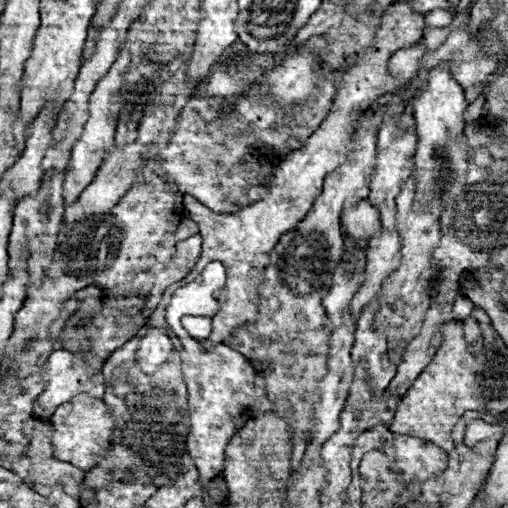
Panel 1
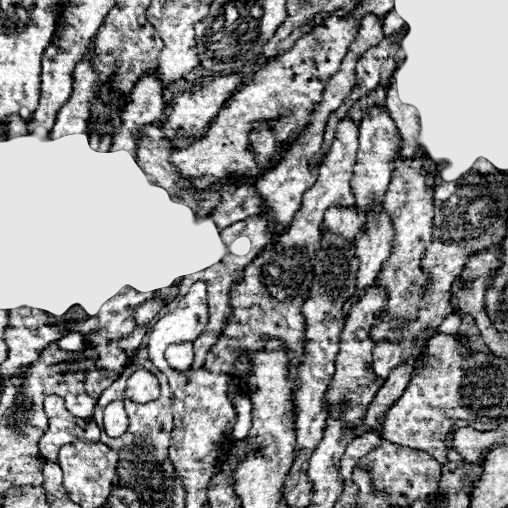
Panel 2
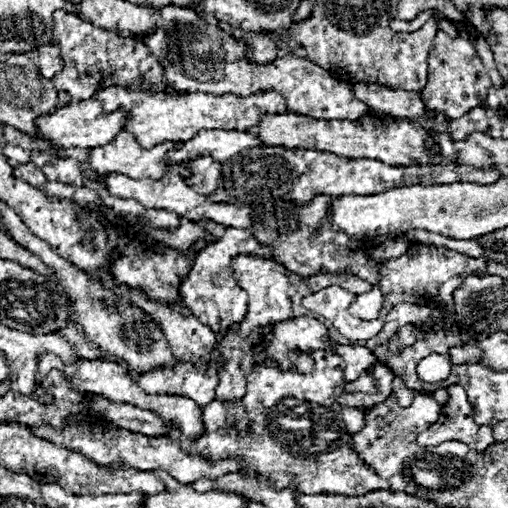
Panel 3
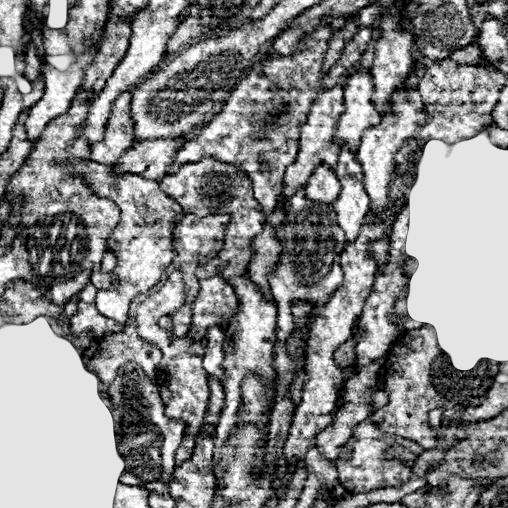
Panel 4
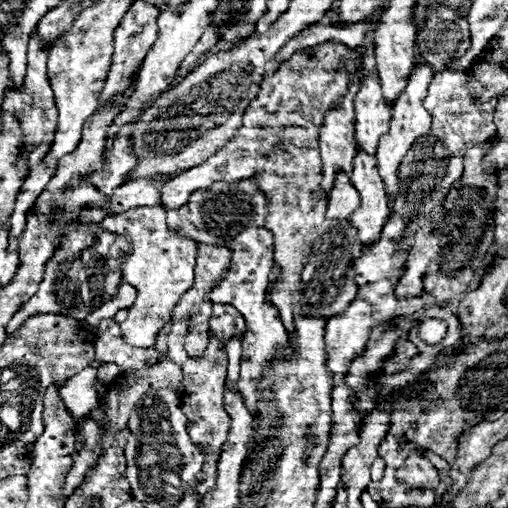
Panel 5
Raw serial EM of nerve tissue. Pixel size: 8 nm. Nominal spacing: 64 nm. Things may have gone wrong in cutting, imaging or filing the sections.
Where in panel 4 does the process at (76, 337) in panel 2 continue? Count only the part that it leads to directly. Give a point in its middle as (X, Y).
(62, 294)

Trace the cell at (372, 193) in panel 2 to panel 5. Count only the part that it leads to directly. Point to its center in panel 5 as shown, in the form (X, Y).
(373, 112)

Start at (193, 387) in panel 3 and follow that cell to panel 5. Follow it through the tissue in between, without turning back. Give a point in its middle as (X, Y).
(114, 168)

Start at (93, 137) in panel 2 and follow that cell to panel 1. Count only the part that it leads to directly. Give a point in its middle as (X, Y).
(127, 134)

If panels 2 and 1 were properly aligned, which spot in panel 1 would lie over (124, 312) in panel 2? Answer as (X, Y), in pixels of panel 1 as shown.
(142, 275)

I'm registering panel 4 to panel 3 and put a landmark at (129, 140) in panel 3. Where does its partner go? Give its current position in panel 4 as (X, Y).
(370, 127)

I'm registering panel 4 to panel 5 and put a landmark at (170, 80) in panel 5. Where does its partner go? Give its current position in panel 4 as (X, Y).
(162, 55)

